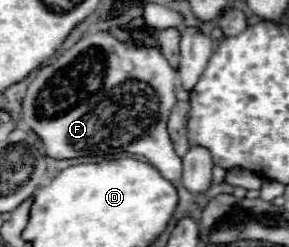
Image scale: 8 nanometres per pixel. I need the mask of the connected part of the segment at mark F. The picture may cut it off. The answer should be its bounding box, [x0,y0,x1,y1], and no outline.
[22,32,182,182]

